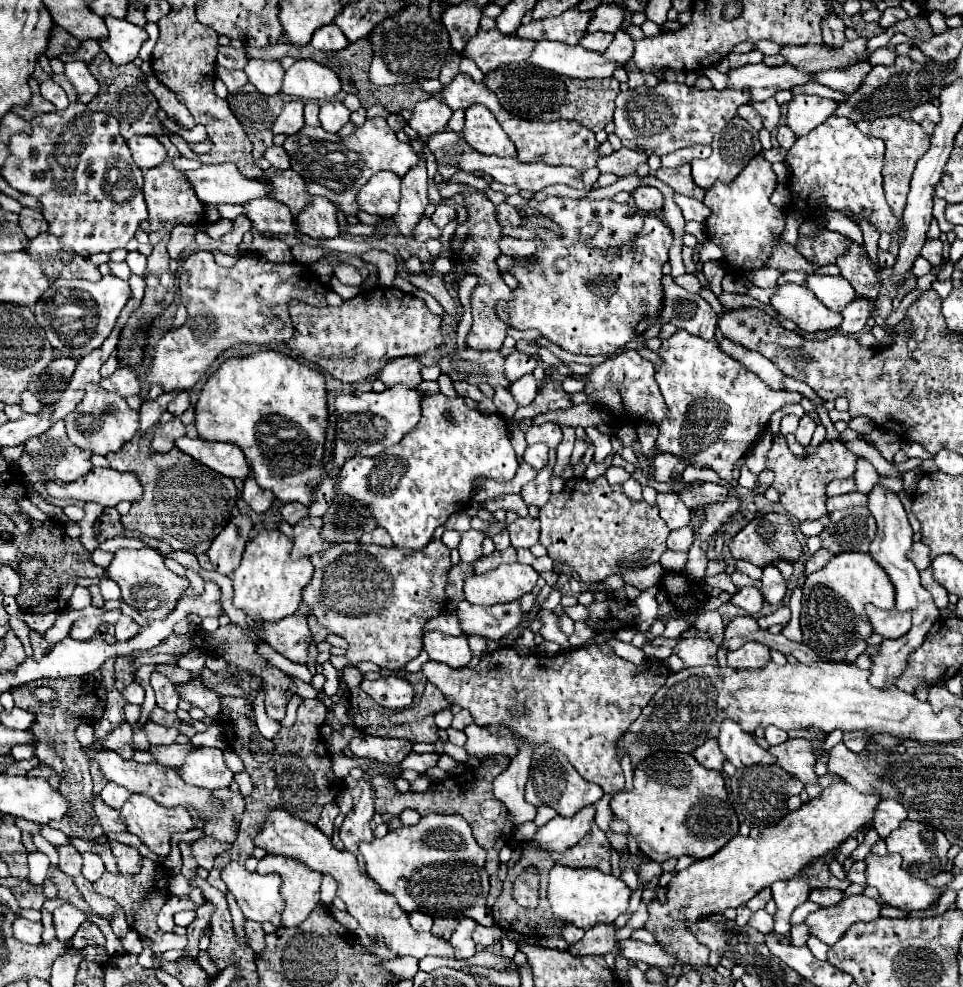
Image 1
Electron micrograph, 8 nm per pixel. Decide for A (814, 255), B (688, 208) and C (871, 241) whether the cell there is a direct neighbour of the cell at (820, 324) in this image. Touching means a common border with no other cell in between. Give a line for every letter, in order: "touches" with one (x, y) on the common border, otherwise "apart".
A: apart
B: apart
C: apart

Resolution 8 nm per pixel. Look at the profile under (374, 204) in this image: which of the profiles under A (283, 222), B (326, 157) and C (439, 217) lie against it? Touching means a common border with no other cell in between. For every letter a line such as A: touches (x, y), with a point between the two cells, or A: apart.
A: apart
B: touches (369, 179)
C: apart

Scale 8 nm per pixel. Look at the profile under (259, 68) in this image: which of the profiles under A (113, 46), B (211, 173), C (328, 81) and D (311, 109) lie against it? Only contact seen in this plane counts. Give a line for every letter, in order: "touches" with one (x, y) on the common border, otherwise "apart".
A: apart
B: apart
C: touches (282, 81)
D: apart

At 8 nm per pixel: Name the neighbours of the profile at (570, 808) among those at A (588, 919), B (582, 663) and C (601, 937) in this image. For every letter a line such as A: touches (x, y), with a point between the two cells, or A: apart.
A: apart
B: touches (575, 768)
C: apart

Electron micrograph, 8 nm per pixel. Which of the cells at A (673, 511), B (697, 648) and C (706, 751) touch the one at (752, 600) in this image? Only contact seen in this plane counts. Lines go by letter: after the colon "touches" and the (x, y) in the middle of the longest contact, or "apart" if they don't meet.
A: apart
B: apart
C: apart

